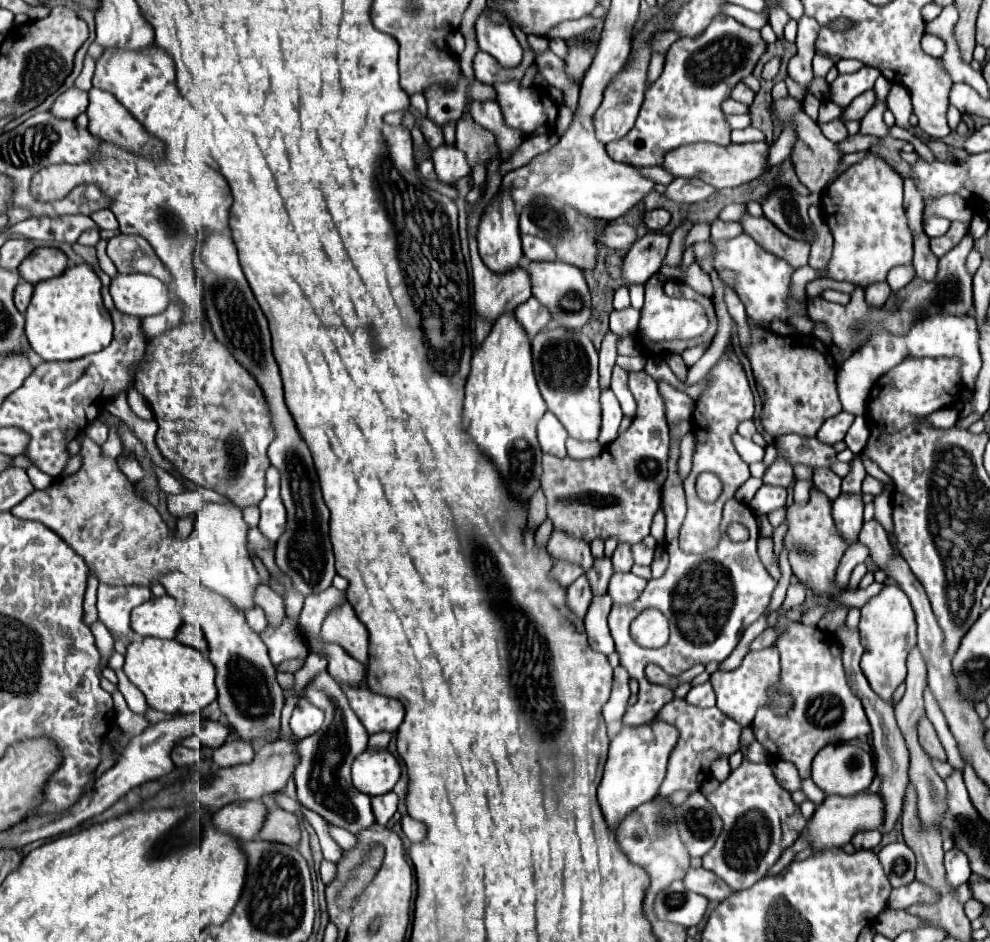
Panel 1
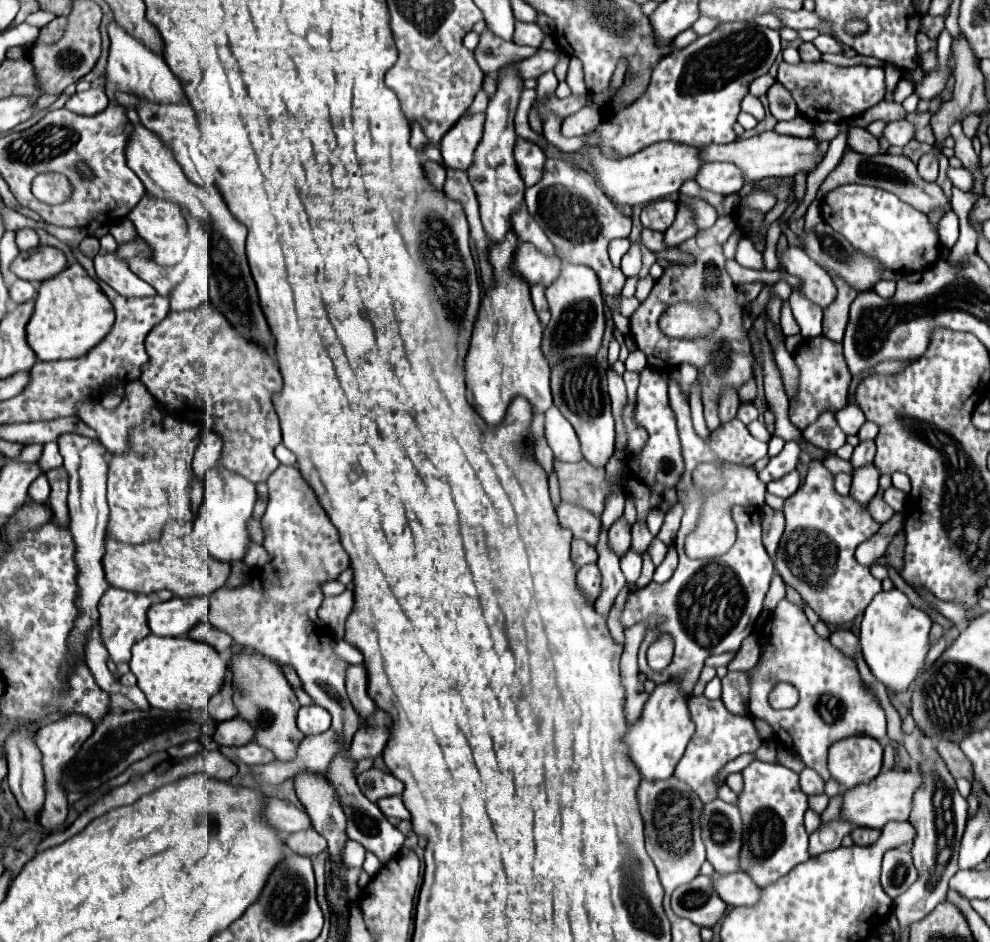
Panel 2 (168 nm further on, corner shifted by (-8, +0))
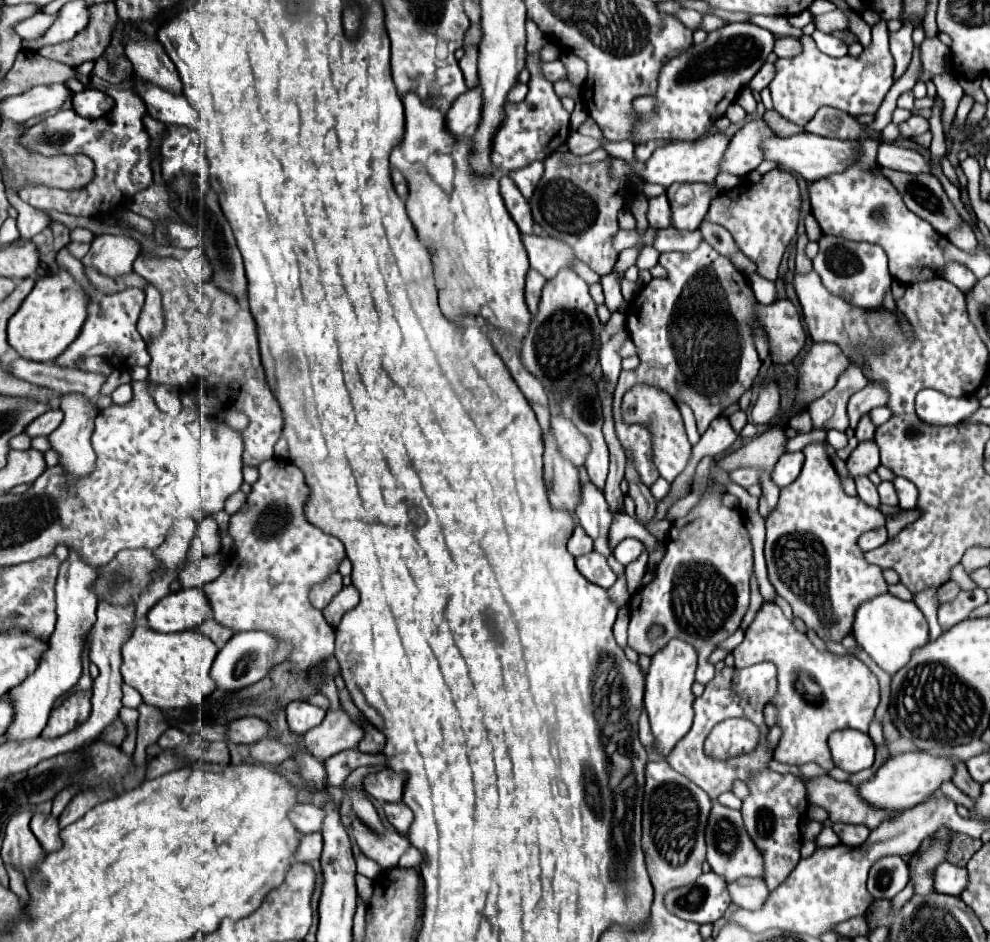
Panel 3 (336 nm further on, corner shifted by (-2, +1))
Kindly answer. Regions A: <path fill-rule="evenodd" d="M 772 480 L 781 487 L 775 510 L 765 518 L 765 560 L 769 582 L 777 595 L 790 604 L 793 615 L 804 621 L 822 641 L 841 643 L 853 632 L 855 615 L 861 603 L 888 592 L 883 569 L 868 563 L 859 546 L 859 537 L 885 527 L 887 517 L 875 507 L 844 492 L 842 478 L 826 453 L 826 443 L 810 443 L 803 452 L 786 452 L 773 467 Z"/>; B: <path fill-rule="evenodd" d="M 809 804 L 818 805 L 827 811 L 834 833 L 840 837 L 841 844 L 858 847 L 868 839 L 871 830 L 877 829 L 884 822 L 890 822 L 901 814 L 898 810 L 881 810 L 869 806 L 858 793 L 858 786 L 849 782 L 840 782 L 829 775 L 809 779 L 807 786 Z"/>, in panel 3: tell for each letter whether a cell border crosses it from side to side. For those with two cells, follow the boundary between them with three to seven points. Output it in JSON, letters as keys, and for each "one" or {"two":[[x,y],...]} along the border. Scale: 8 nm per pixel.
{"A":{"two":[[803,452],[804,459],[799,473],[791,482],[781,488]]},"B":{"two":[[832,823],[861,823],[871,829]]}}

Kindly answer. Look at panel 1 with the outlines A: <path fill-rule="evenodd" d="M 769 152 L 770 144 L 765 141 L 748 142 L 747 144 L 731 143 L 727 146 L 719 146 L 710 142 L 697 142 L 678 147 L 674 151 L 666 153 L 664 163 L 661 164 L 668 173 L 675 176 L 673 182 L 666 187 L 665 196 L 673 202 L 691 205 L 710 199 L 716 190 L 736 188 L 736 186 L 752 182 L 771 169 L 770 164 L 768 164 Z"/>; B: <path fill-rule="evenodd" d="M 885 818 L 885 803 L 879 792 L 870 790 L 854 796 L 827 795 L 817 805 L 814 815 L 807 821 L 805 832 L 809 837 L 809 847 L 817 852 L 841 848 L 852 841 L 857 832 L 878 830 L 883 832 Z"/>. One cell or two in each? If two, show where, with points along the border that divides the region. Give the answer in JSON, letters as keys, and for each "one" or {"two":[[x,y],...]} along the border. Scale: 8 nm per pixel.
{"A":{"two":[[675,178],[679,176],[698,177],[712,184],[717,189]]},"B":"one"}

